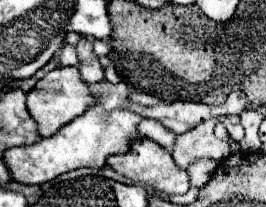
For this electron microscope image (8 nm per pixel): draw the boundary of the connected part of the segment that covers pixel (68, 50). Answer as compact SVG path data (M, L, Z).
M64 45L60 51L60 65L78 65L76 59L76 47L74 45Z

